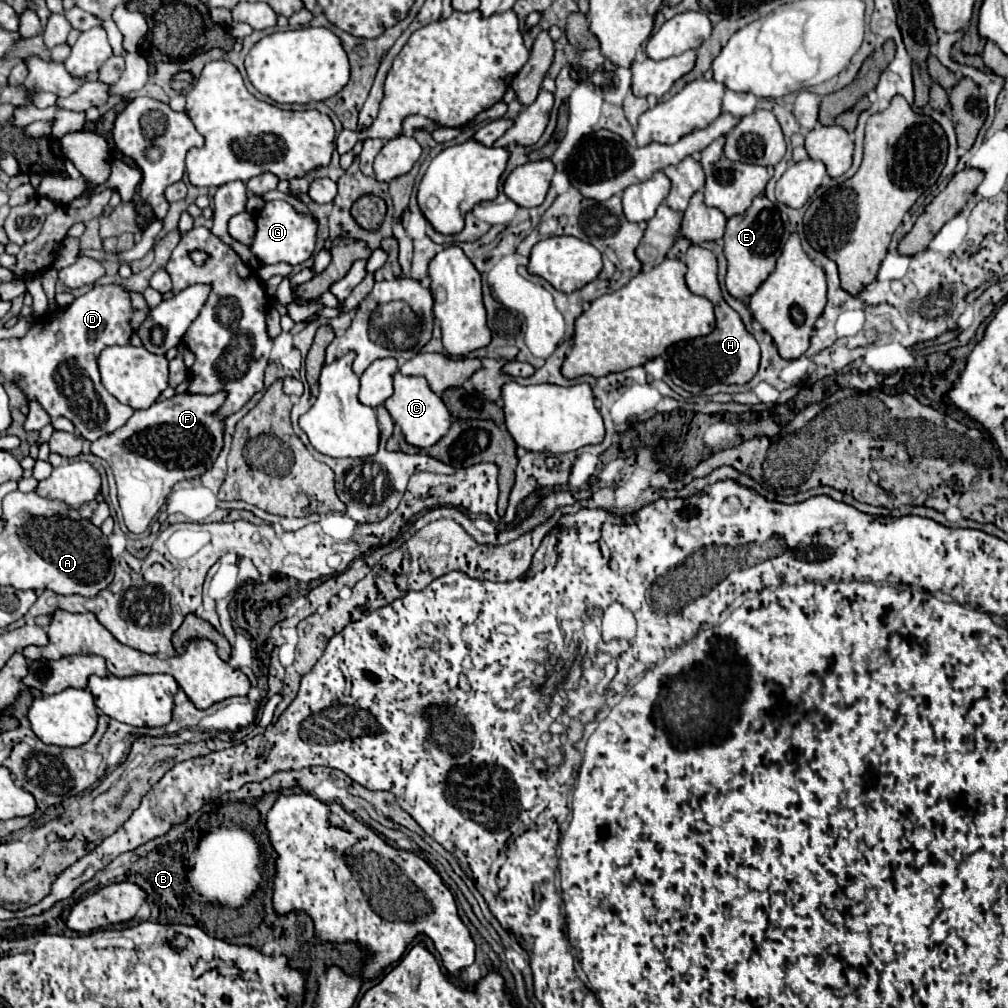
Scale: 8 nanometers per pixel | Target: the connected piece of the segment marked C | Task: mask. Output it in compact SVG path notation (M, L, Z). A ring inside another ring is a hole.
M400 372L394 374L394 394L384 402L386 410L390 412L394 424L400 426L400 430L406 436L406 442L416 448L430 448L434 446L450 428L450 412L440 396L436 396L428 382L418 376L404 376Z

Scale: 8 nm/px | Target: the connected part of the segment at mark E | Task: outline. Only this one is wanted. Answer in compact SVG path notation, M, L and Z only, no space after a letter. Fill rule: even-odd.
M764 194L756 196L752 206L742 216L738 214L728 218L726 234L724 234L724 256L728 260L726 288L734 298L746 302L758 290L758 286L770 276L782 252L784 234L786 230L780 212Z

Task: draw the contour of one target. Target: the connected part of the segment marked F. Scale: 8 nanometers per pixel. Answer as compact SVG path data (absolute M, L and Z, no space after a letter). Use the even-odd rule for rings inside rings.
M184 392L170 400L156 402L146 410L134 410L118 432L90 442L92 454L104 458L114 470L120 510L132 534L148 530L176 482L202 476L214 464L222 450L222 420L214 418L214 412L224 400L224 392L212 396Z

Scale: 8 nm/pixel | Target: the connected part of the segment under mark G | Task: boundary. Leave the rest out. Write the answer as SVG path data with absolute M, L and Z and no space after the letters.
M272 200L266 202L264 208L254 214L256 222L256 234L252 240L252 254L262 262L262 264L278 264L286 262L290 266L306 262L316 248L316 234L318 234L318 222L312 214L300 214L294 210L292 204L286 200Z

